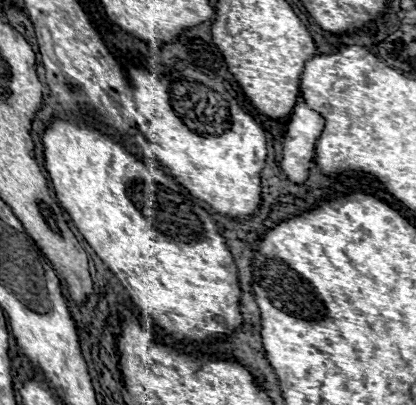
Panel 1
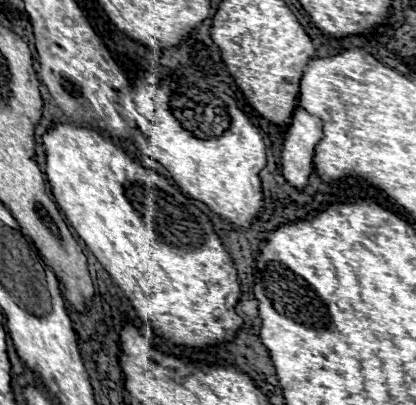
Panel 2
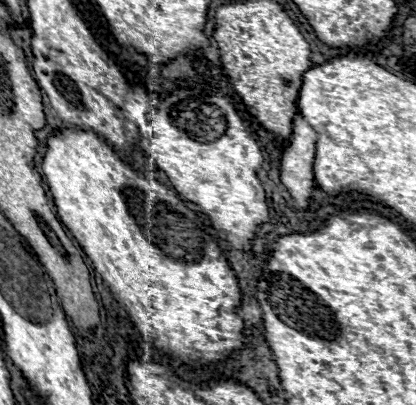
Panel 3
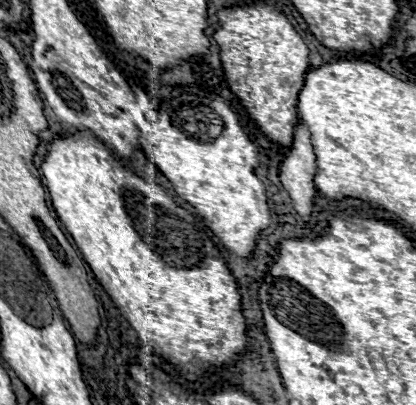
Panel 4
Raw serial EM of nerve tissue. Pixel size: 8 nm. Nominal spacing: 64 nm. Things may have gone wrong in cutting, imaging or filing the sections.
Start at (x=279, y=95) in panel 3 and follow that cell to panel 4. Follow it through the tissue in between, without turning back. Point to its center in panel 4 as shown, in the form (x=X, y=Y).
(x=265, y=62)

